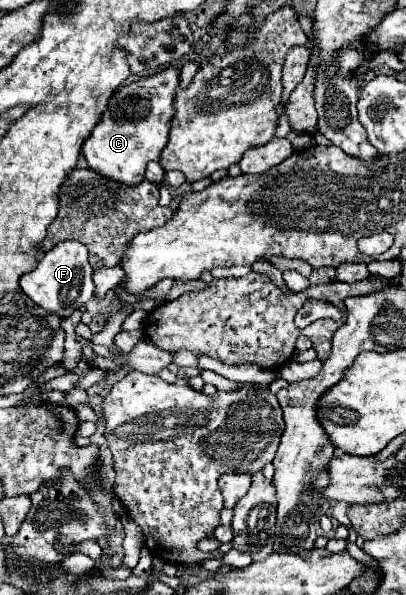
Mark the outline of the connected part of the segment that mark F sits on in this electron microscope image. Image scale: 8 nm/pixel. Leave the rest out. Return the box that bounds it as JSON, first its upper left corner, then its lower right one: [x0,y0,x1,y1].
[19,240,93,318]

